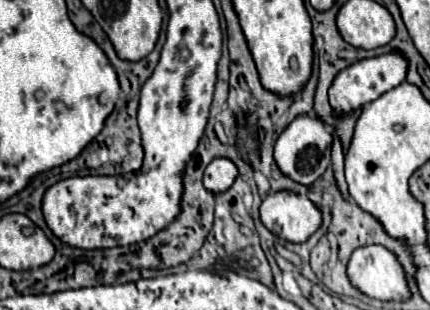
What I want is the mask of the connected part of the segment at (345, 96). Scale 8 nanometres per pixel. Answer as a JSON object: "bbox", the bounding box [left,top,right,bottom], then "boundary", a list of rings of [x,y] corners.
{"bbox":[329,50,409,114],"boundary":[[[391,50],[389,54],[381,54],[381,56],[375,56],[375,58],[359,60],[359,62],[355,62],[353,66],[341,70],[341,72],[337,74],[337,78],[333,80],[333,86],[329,88],[329,100],[331,100],[331,106],[333,106],[335,114],[357,110],[357,108],[365,106],[367,102],[377,100],[377,98],[379,98],[381,94],[385,94],[387,90],[397,88],[397,86],[405,80],[407,68],[409,68],[409,62],[407,62],[407,58],[403,56],[403,52]]]}

